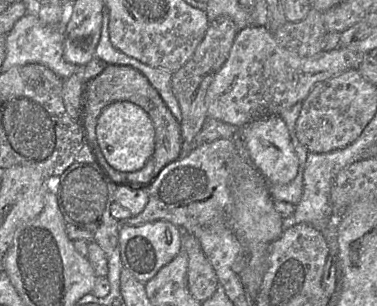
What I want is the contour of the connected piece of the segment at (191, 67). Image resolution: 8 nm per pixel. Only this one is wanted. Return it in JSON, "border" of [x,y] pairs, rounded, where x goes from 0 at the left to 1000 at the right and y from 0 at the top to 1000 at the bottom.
{"border":[[[578,56],[552,82],[546,111],[504,196],[454,255],[456,301],[472,327],[483,392],[480,441],[488,467],[504,467],[536,422],[549,379],[546,307],[573,239],[599,203],[618,137],[631,111],[621,72],[605,56]]]}

